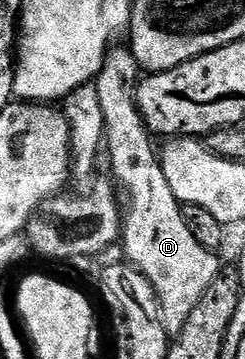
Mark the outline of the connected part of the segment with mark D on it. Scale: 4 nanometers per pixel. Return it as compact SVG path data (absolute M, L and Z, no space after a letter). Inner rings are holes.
M112 46L108 50L105 61L93 82L97 89L97 97L101 100L101 113L105 113L105 129L107 130L105 155L106 158L107 155L111 158L111 171L116 179L114 182L125 204L125 210L121 215L121 248L123 247L124 253L127 254L124 255L126 262L137 268L153 285L159 298L159 317L162 325L167 330L168 336L174 337L181 333L181 328L185 326L189 313L197 309L197 301L201 301L209 285L213 285L221 269L221 262L219 263L218 259L220 256L216 252L207 251L205 245L200 245L197 237L193 237L193 233L189 233L189 228L185 225L183 208L177 201L177 197L173 197L173 189L169 189L169 181L165 181L163 167L159 164L156 140L147 130L143 115L139 112L138 105L135 104L141 78L139 62L136 61L130 46L119 46Z

